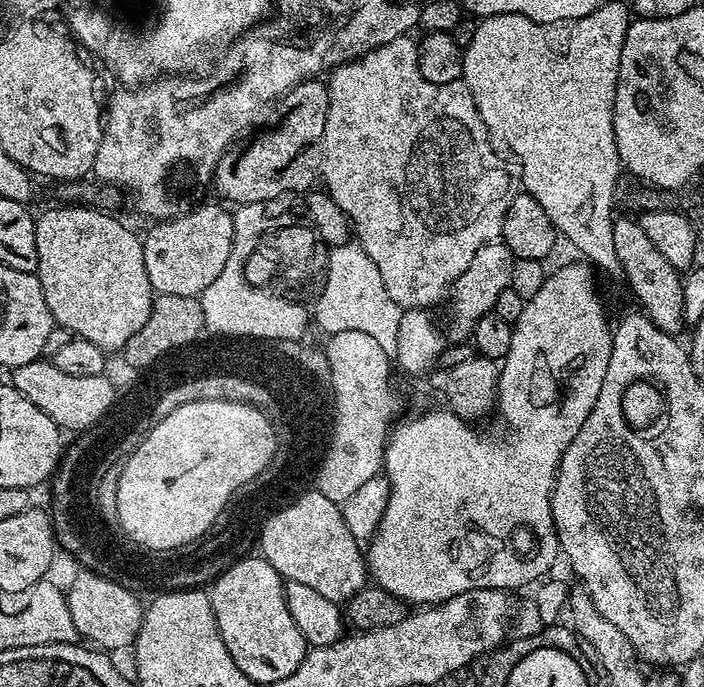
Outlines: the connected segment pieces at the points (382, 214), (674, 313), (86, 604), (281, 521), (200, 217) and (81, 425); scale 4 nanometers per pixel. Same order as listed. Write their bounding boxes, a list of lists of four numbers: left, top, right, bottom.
[[320,35,522,310],[612,219,685,333],[66,570,145,648],[264,496,370,602],[143,204,234,298],[10,358,117,434]]

